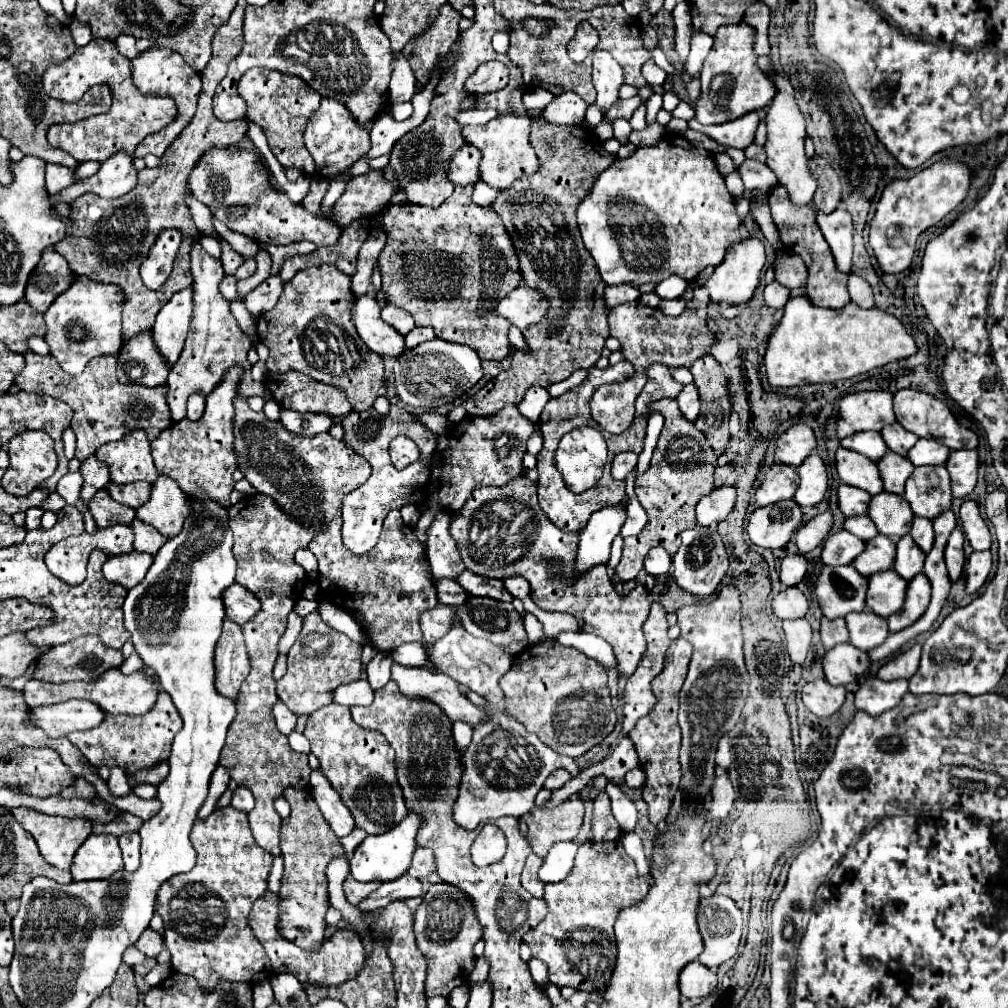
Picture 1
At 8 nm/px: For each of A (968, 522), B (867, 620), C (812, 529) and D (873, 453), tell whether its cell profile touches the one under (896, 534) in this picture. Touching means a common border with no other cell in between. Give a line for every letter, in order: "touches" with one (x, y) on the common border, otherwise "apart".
A: apart
B: apart
C: apart
D: apart

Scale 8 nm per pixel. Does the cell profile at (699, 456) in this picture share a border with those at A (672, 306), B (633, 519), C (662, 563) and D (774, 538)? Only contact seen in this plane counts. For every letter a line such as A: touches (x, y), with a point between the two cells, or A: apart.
A: apart
B: touches (646, 515)
C: touches (652, 548)
D: apart

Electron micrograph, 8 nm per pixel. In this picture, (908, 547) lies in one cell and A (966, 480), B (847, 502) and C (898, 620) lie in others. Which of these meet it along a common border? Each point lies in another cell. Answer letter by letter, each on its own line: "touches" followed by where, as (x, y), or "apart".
A: apart
B: apart
C: touches (915, 575)

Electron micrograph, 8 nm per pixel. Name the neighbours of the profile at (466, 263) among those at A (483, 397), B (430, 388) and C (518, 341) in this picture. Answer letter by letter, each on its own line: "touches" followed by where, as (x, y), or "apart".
A: touches (511, 240)
B: touches (461, 343)
C: touches (508, 337)

